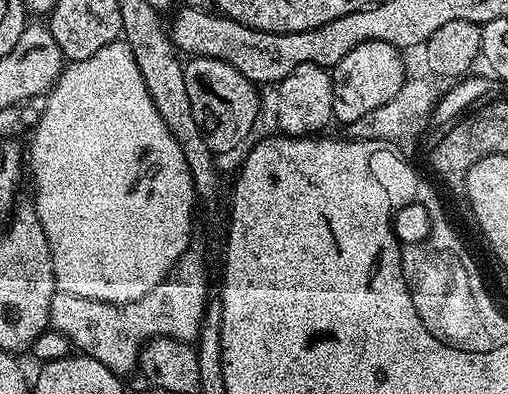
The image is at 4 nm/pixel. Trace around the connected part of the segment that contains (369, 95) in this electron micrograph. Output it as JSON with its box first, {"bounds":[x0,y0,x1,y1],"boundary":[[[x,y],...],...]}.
{"bounds":[330,41,408,123],"boundary":[[[383,41],[360,43],[340,63],[336,63],[330,74],[332,99],[334,100],[333,120],[349,123],[360,119],[367,111],[388,103],[400,91],[400,87],[408,80],[406,65],[402,62],[403,50]]]}

